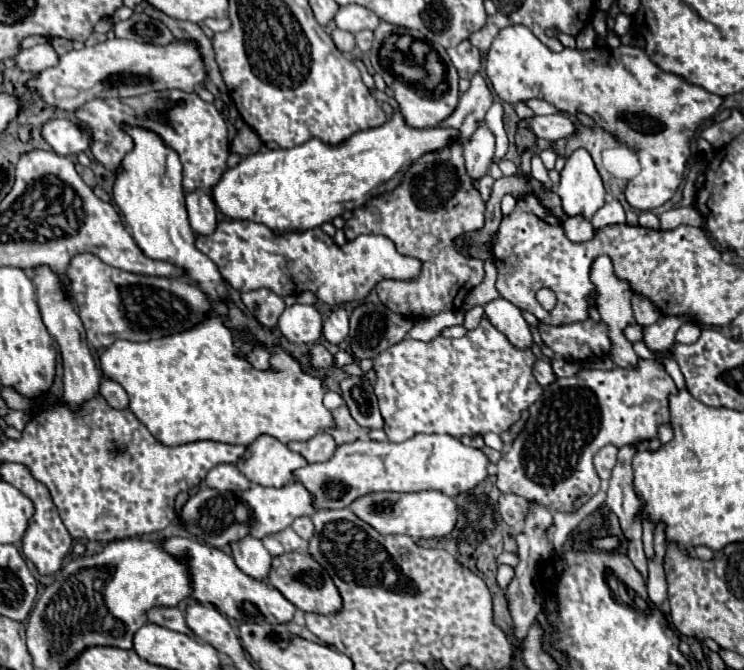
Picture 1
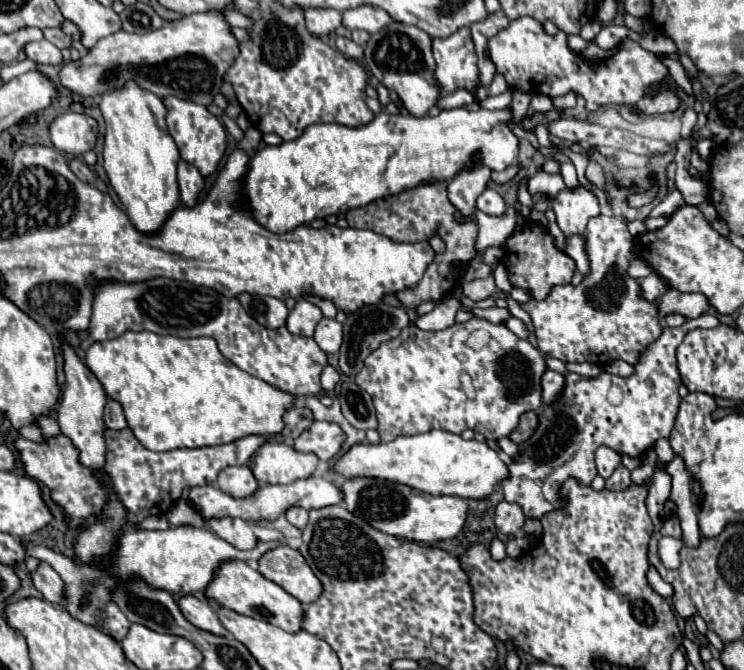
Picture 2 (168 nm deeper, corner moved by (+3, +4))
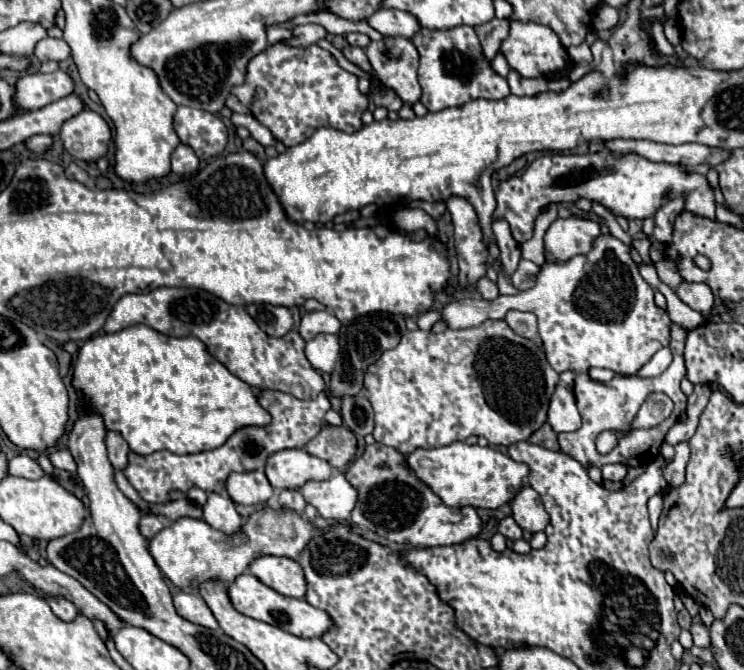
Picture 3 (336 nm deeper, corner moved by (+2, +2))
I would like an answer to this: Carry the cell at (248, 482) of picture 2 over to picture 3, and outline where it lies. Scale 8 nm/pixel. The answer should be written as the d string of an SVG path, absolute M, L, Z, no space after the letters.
M260 471L232 473L226 481L226 489L228 489L228 495L232 497L232 501L240 503L240 505L266 503L274 493L268 477Z

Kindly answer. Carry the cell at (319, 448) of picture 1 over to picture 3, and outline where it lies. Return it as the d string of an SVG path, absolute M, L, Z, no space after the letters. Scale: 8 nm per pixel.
M326 425L320 433L306 445L310 455L328 461L334 469L348 465L356 455L356 435L346 427Z

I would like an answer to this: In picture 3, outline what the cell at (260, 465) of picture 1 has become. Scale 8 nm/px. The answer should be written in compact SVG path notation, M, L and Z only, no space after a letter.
M284 449L274 453L266 465L266 477L274 489L300 489L306 481L326 481L334 469L328 461L304 449Z

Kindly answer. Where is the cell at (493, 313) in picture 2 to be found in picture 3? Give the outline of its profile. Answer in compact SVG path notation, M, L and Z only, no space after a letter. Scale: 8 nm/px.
M600 235L594 241L594 247L590 253L572 257L566 263L552 263L552 265L546 263L532 289L518 291L516 295L498 295L492 301L472 299L472 297L452 301L440 309L442 321L450 329L466 329L466 327L476 327L484 323L484 319L488 317L504 319L504 313L508 309L532 311L538 317L538 331L544 343L548 363L556 373L564 373L564 371L588 373L592 367L604 367L614 371L616 375L634 375L642 369L644 363L650 361L650 357L660 347L666 347L670 343L672 321L668 313L654 303L654 291L638 273L638 267L632 261L628 251L630 249L616 237Z

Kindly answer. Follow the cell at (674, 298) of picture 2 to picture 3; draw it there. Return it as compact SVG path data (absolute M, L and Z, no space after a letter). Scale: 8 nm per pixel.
M684 281L676 289L676 293L688 307L692 307L698 313L708 313L708 309L712 309L714 305L714 295L706 283L686 283Z

